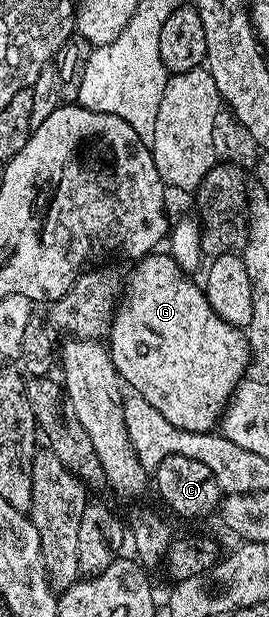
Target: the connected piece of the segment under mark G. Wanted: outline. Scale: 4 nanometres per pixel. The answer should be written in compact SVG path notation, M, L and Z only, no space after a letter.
M159 253L138 257L137 270L124 279L123 293L107 335L109 355L122 383L128 389L130 386L136 397L147 400L167 424L191 433L210 433L220 423L226 403L246 377L245 369L251 366L249 339L242 327L232 326L217 315L204 289L189 279L192 277L179 268L172 254Z

